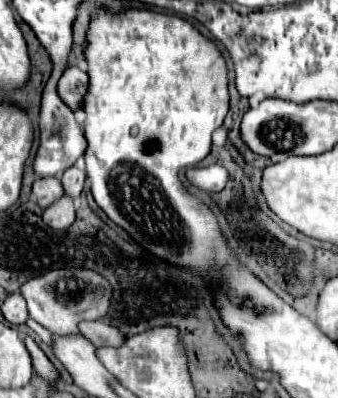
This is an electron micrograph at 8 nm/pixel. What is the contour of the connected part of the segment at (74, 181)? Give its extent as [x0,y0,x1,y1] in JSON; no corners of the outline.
[62,166,86,198]

